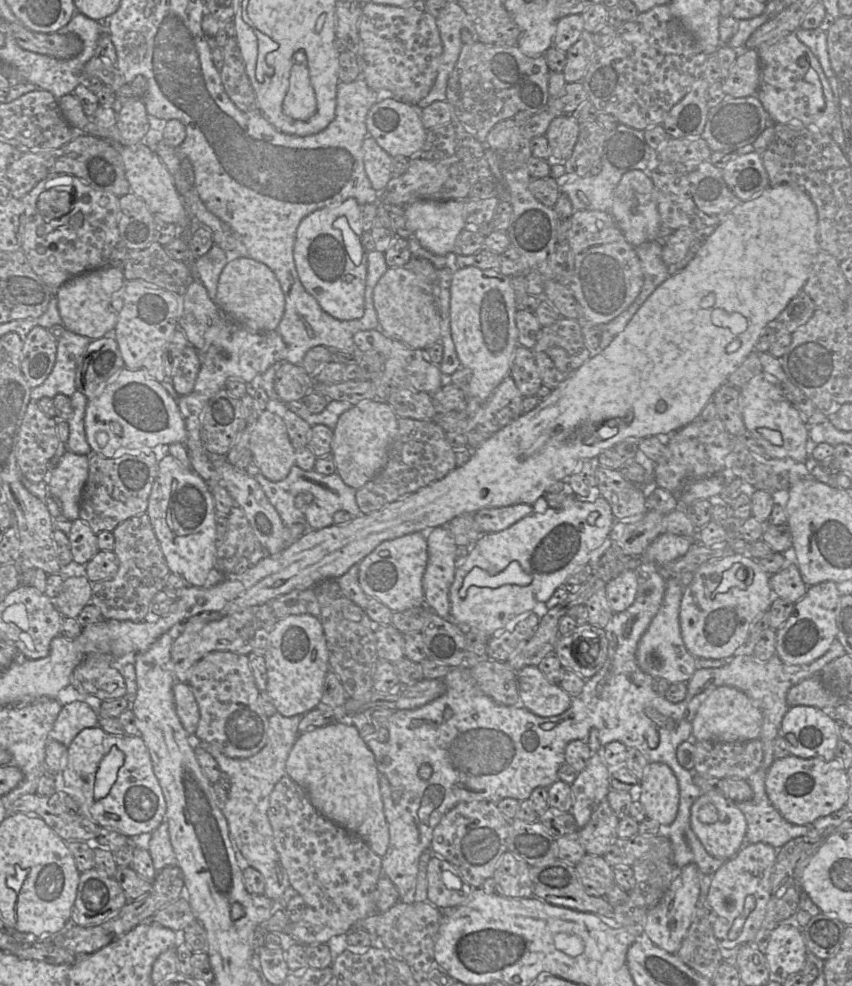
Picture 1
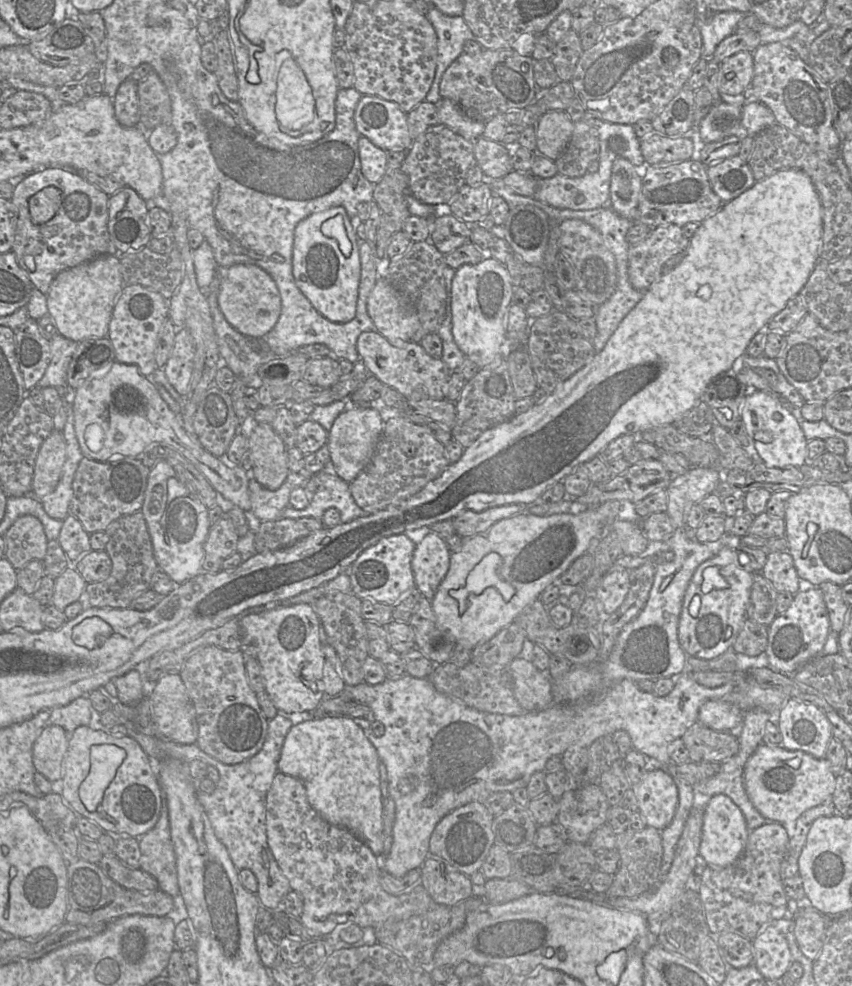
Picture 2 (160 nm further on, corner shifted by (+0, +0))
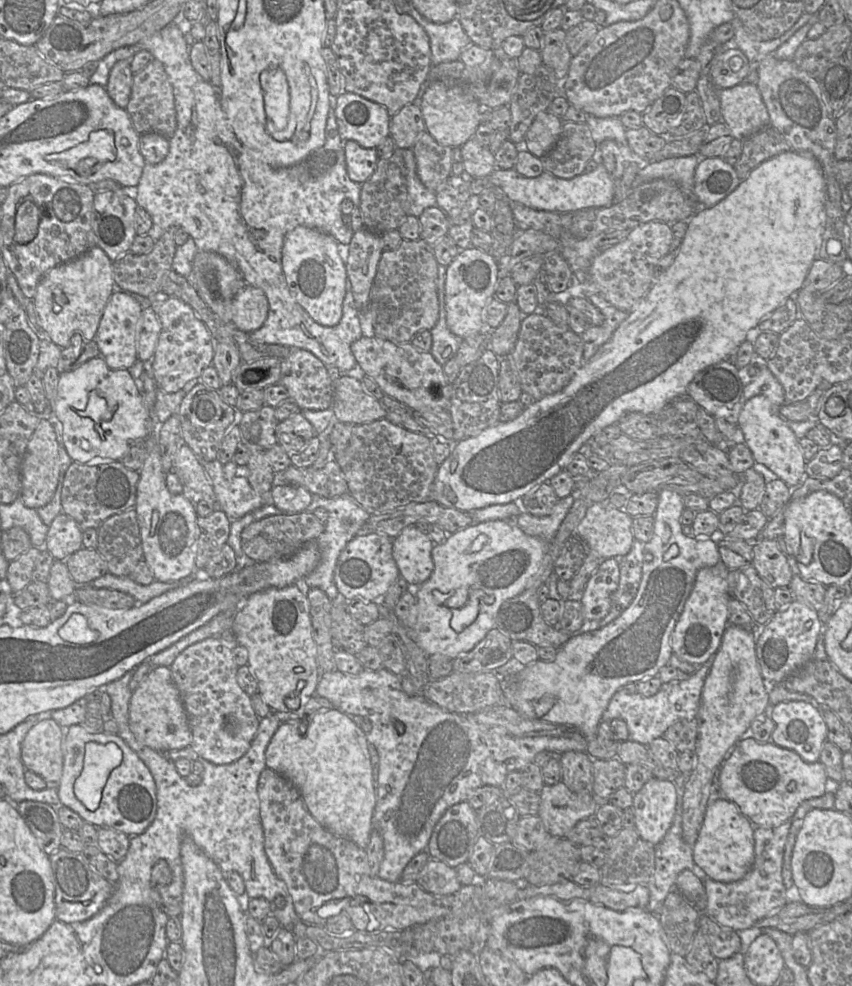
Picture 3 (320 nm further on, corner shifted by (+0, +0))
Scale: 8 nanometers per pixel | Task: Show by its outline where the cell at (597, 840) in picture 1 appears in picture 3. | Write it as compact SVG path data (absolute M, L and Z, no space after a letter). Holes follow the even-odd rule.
M562 781L554 785L545 784L539 792L540 806L538 816L551 836L565 837L566 834L582 819L594 816L599 805L593 793L576 793Z

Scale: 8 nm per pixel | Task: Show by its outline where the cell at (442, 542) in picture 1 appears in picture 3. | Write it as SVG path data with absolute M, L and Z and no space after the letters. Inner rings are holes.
M414 525L393 539L392 554L400 576L413 588L423 584L434 570L433 546L429 536Z

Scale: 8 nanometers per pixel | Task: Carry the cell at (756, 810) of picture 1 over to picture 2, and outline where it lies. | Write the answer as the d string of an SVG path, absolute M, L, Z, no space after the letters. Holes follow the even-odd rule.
M737 731L736 735L739 740L738 752L720 763L720 771L715 776L691 785L695 795L694 806L705 808L713 796L727 795L743 812L751 832L770 821L760 814L746 793L743 779L744 766L747 762L743 756L746 737L742 731Z

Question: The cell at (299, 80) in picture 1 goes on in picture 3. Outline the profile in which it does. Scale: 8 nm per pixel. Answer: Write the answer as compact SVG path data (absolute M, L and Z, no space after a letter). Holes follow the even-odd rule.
M282 69L262 72L260 83L264 90L264 106L267 119L270 119L277 131L288 124L290 112L290 92L287 77Z

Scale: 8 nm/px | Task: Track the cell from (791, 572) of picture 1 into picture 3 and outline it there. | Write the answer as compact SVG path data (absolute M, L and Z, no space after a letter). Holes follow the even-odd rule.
M756 540L752 565L770 587L789 587L793 577L792 560L778 547L777 540Z

